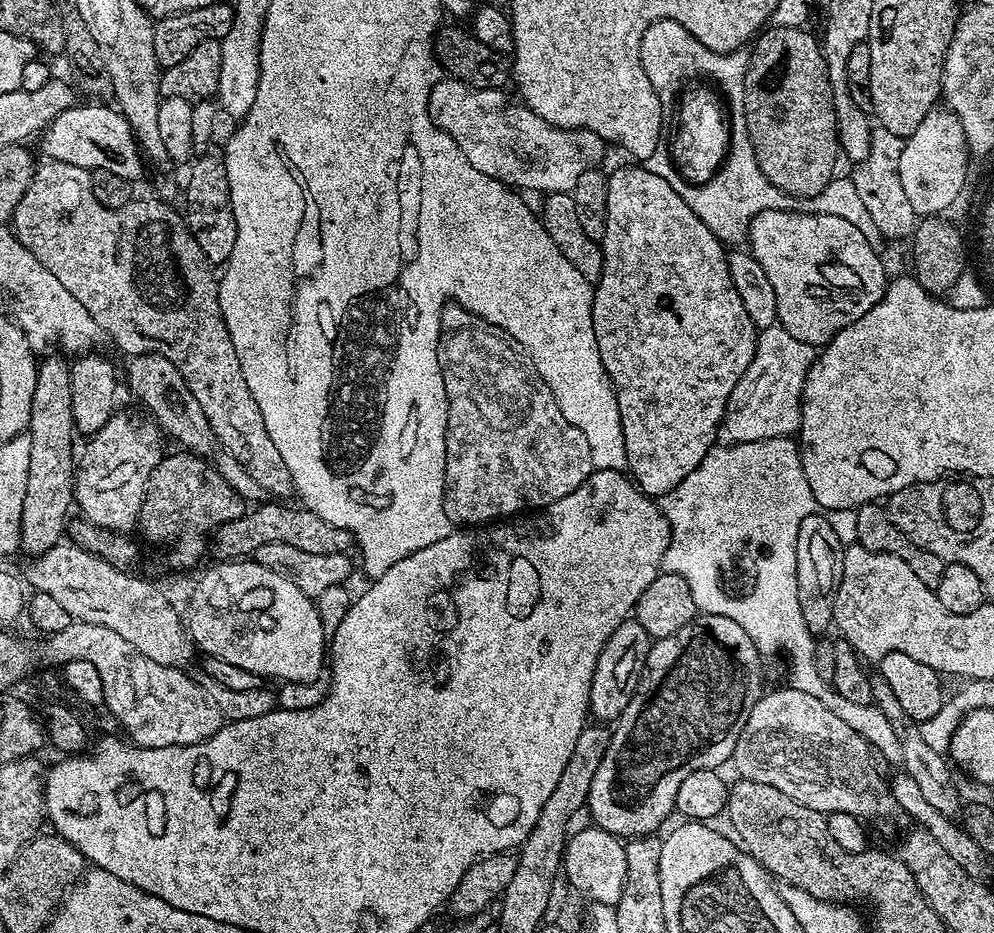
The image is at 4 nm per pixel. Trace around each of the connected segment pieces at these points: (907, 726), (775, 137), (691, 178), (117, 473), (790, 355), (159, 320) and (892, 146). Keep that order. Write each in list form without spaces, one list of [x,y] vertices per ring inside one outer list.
[[[876,674],[871,679],[872,699],[876,707],[882,710],[882,714],[886,714],[886,719],[890,722],[890,726],[894,726],[894,734],[898,736],[898,746],[902,750],[900,764],[902,769],[904,768],[902,770],[903,775],[914,779],[926,801],[938,810],[938,817],[943,819],[952,818],[956,815],[956,817],[959,817],[962,812],[960,796],[956,793],[956,780],[952,777],[953,769],[950,767],[945,753],[933,750],[927,744],[926,738],[922,738],[920,724],[912,720],[910,714],[906,714],[906,710],[902,710],[902,706],[898,703],[898,698],[894,698],[894,690],[890,690],[890,686],[885,682],[883,676]]]
[[[768,26],[755,37],[751,48],[744,113],[754,158],[768,181],[787,196],[814,197],[837,175],[836,159],[842,156],[821,41],[804,28]]]
[[[700,90],[693,100],[681,104],[672,140],[668,142],[671,163],[691,184],[707,184],[723,165],[730,150],[730,126],[724,104],[719,95],[710,90]]]
[[[117,411],[85,443],[84,453],[79,453],[74,468],[74,504],[80,507],[79,515],[96,527],[123,534],[137,527],[146,482],[162,455],[161,433],[154,423],[145,420]]]
[[[779,323],[769,328],[759,329],[754,358],[750,362],[746,374],[742,374],[742,378],[738,378],[738,386],[734,386],[734,390],[726,402],[722,421],[723,435],[728,435],[727,439],[734,444],[762,442],[783,436],[795,437],[800,431],[800,404],[804,400],[804,383],[817,355],[817,349],[813,345],[794,338],[794,334],[790,334],[786,329],[780,327]]]
[[[48,160],[44,165],[41,163],[13,211],[12,231],[22,246],[26,246],[26,250],[30,250],[30,254],[34,254],[34,258],[38,258],[38,262],[42,262],[86,310],[90,310],[90,318],[98,322],[101,333],[107,339],[109,336],[126,355],[139,358],[156,352],[168,358],[181,372],[190,393],[198,398],[220,448],[236,458],[272,498],[291,497],[294,489],[290,470],[286,470],[282,454],[278,454],[274,442],[270,442],[270,434],[266,434],[262,410],[258,410],[258,402],[254,402],[246,378],[242,378],[242,366],[238,366],[230,330],[226,330],[220,313],[217,277],[212,277],[213,269],[196,238],[190,234],[183,215],[160,198],[133,198],[120,209],[110,209],[94,196],[91,176],[89,169],[70,166],[70,162]]]
[[[879,126],[875,127],[871,136],[871,152],[867,158],[855,165],[856,170],[852,173],[858,195],[865,203],[870,218],[873,219],[884,238],[890,242],[902,238],[909,239],[918,223],[918,217],[906,199],[898,172],[899,158],[904,143],[903,137],[894,135]]]

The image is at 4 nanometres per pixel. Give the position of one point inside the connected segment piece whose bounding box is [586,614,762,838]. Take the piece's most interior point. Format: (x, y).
(696, 690)

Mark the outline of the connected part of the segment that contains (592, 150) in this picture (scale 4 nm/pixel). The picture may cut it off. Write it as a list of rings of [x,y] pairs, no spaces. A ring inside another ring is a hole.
[[[441,78],[439,82],[433,86],[432,93],[428,99],[428,113],[433,122],[440,127],[446,134],[450,134],[450,138],[454,138],[454,142],[458,142],[458,150],[462,150],[462,154],[466,154],[466,158],[470,158],[470,166],[482,170],[482,174],[490,174],[490,178],[500,180],[513,190],[525,190],[524,188],[533,188],[539,194],[547,194],[550,192],[571,192],[578,182],[578,178],[582,174],[595,169],[600,163],[599,160],[604,156],[604,148],[606,149],[605,140],[598,134],[594,134],[585,128],[559,128],[550,122],[546,122],[546,118],[542,118],[538,114],[534,114],[534,110],[530,110],[519,99],[508,97],[507,91],[498,88],[475,88],[461,80],[453,80],[451,78]]]

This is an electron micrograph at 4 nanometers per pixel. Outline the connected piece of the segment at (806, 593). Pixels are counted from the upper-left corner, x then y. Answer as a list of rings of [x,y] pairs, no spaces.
[[[817,514],[802,520],[796,549],[798,606],[801,607],[802,619],[813,636],[825,635],[825,631],[833,625],[833,602],[841,582],[843,549],[844,545],[825,515]]]

